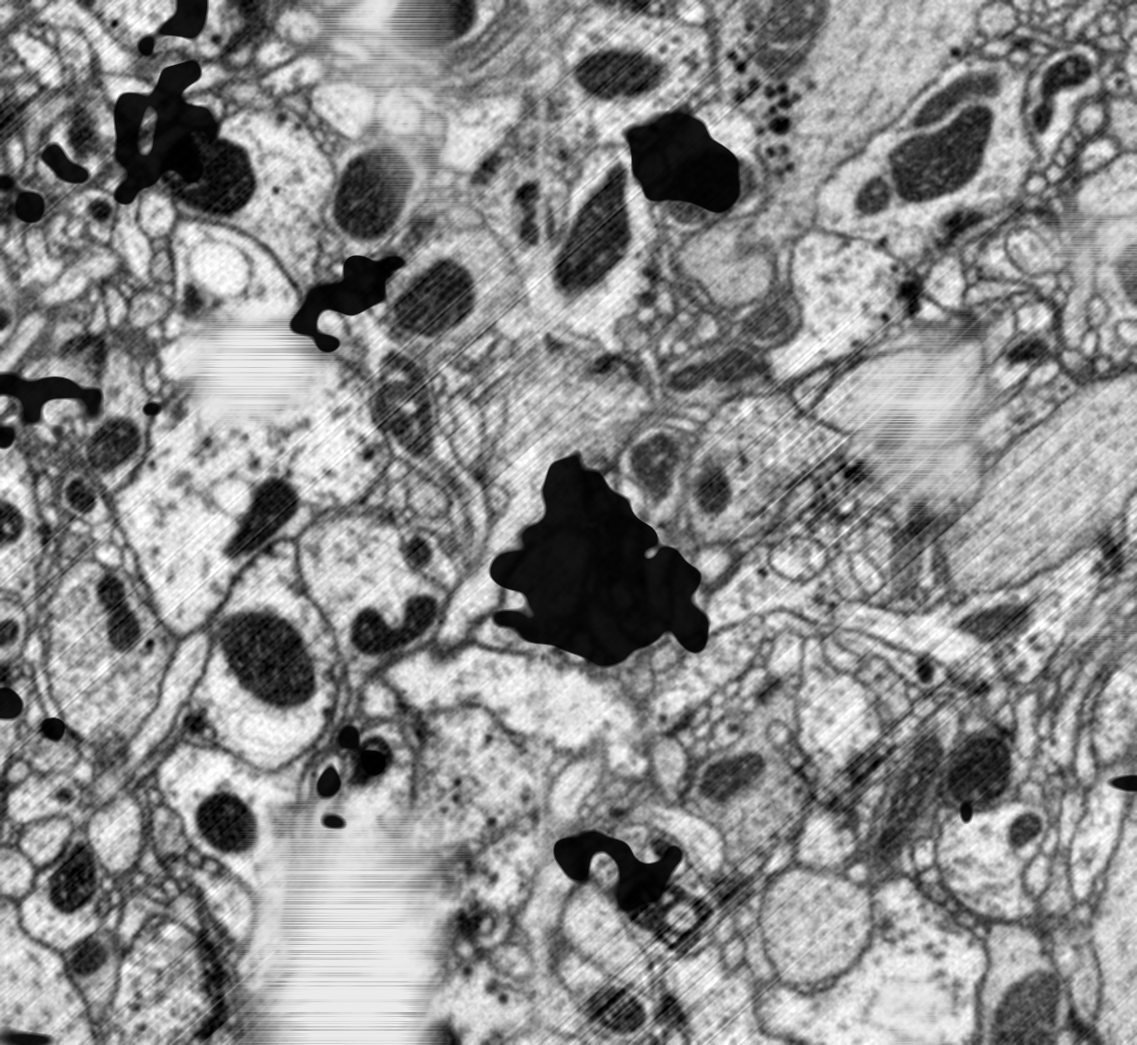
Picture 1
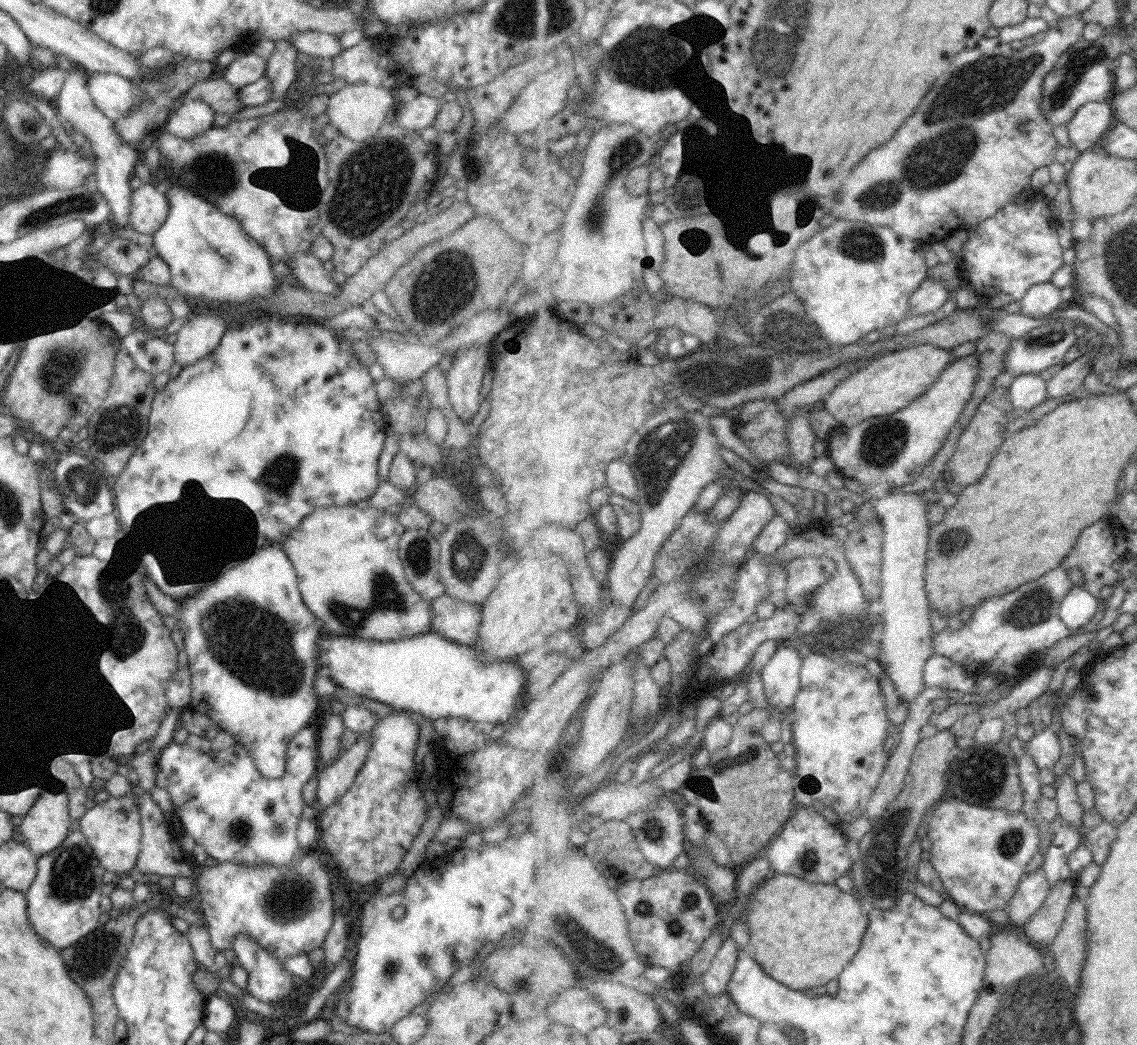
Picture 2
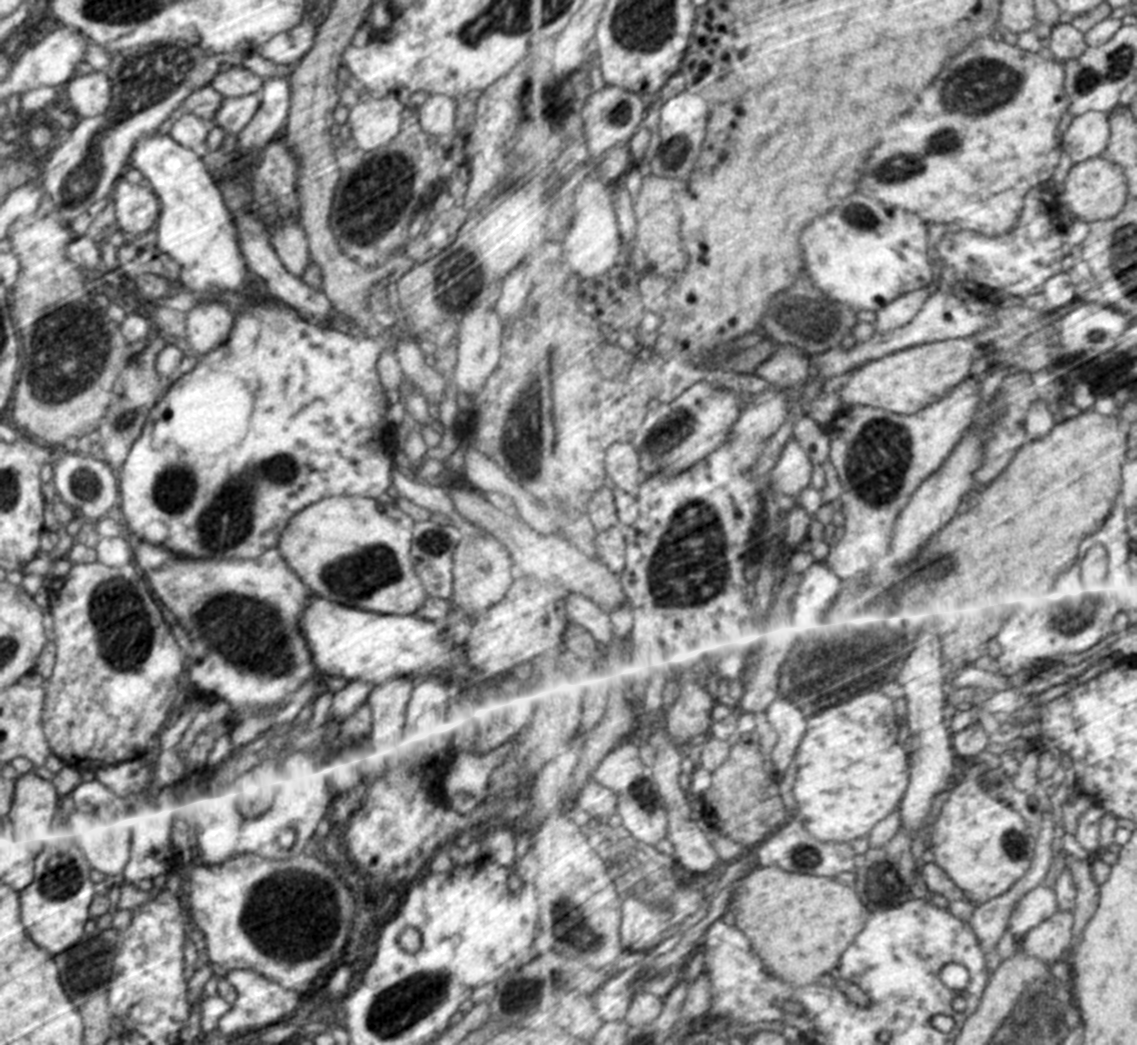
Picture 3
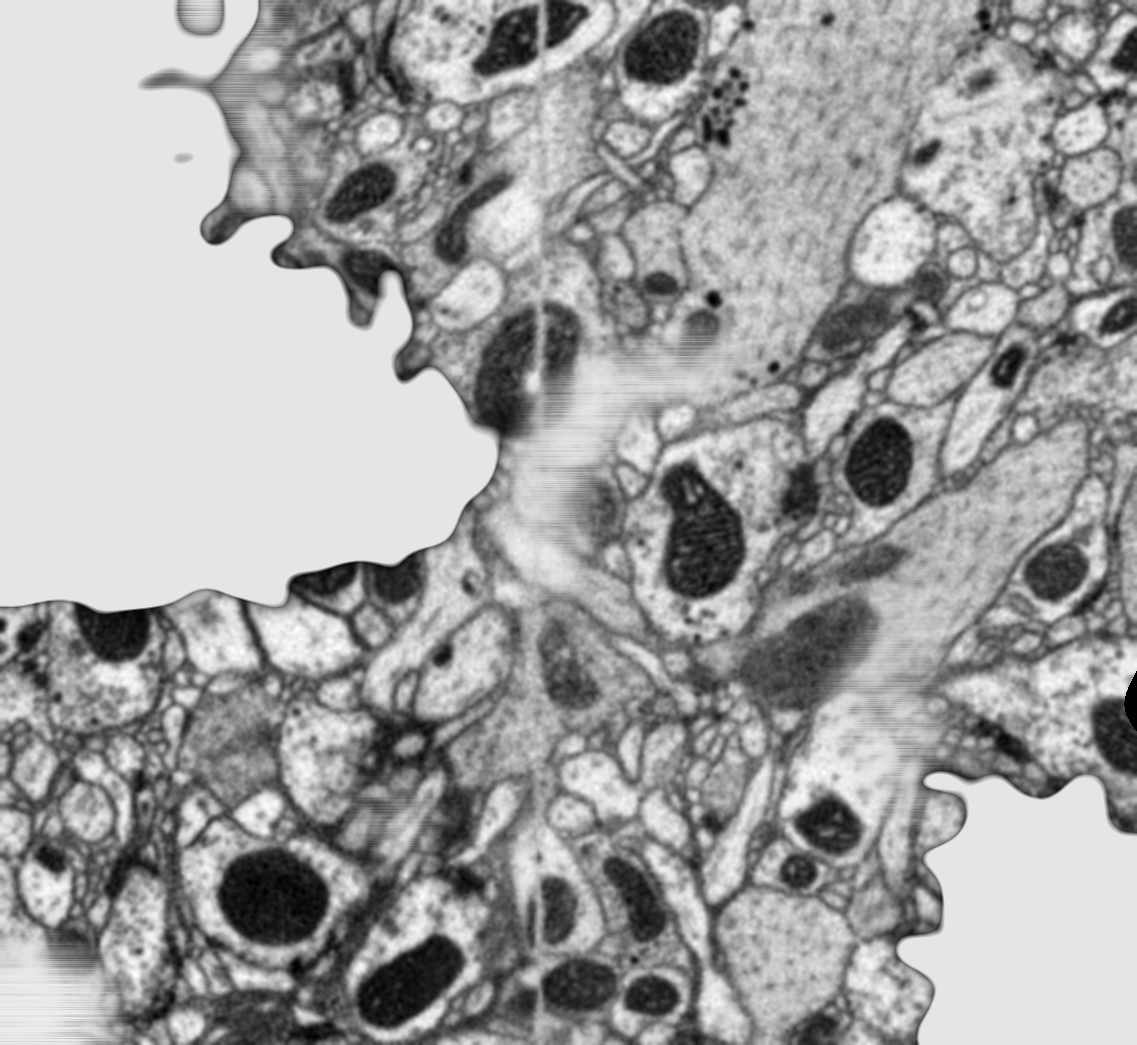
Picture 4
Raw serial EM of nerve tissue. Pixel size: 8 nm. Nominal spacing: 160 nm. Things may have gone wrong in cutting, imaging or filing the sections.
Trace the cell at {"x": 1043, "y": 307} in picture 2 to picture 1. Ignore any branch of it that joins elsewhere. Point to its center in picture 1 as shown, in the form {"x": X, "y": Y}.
{"x": 1035, "y": 318}

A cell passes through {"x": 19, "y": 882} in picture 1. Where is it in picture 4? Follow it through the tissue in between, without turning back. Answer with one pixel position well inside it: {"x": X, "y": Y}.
{"x": 10, "y": 829}

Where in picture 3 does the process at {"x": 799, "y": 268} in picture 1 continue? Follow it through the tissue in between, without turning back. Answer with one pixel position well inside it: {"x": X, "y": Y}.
{"x": 875, "y": 249}

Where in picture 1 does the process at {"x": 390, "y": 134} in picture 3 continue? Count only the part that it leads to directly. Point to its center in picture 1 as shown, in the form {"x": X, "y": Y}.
{"x": 347, "y": 107}

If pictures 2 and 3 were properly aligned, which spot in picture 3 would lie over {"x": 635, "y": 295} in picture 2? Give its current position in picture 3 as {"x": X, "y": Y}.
{"x": 627, "y": 281}

